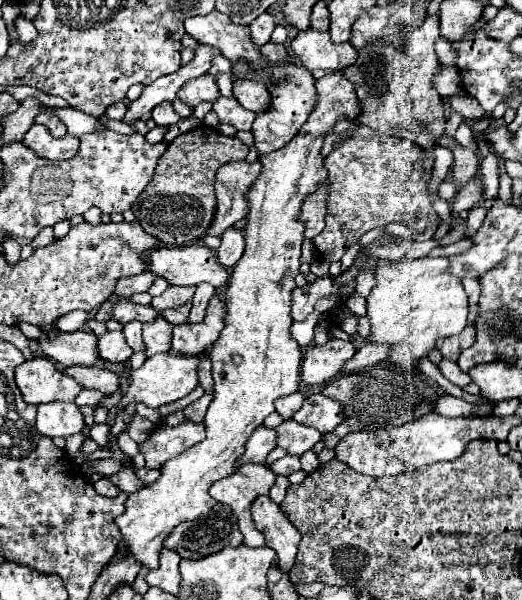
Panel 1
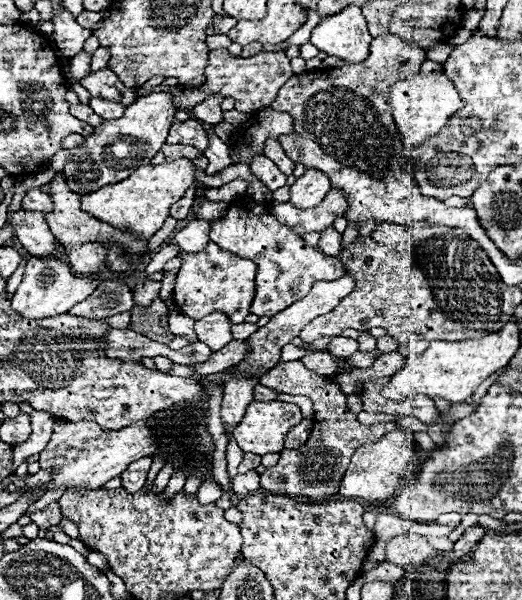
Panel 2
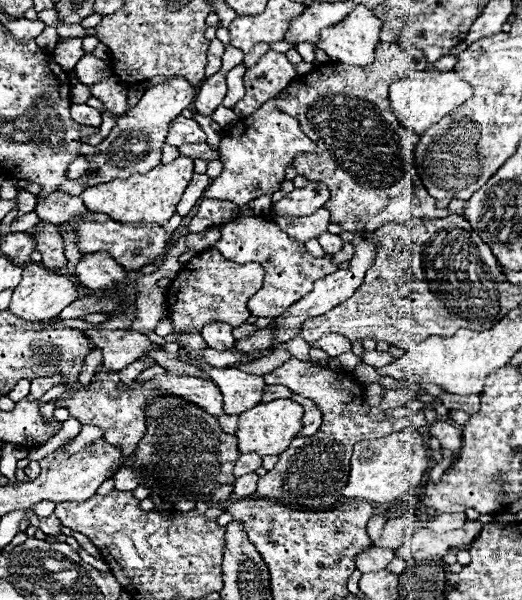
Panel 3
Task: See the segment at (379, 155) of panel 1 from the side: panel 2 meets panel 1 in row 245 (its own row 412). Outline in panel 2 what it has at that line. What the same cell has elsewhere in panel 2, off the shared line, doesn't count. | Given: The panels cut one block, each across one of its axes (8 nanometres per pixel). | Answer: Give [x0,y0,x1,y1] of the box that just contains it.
[260,360,396,500]

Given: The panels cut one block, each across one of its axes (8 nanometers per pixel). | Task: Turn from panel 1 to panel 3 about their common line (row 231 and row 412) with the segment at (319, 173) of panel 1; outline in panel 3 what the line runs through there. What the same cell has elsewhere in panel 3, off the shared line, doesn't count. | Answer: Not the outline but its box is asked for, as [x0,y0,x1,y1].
[236,398,304,456]

